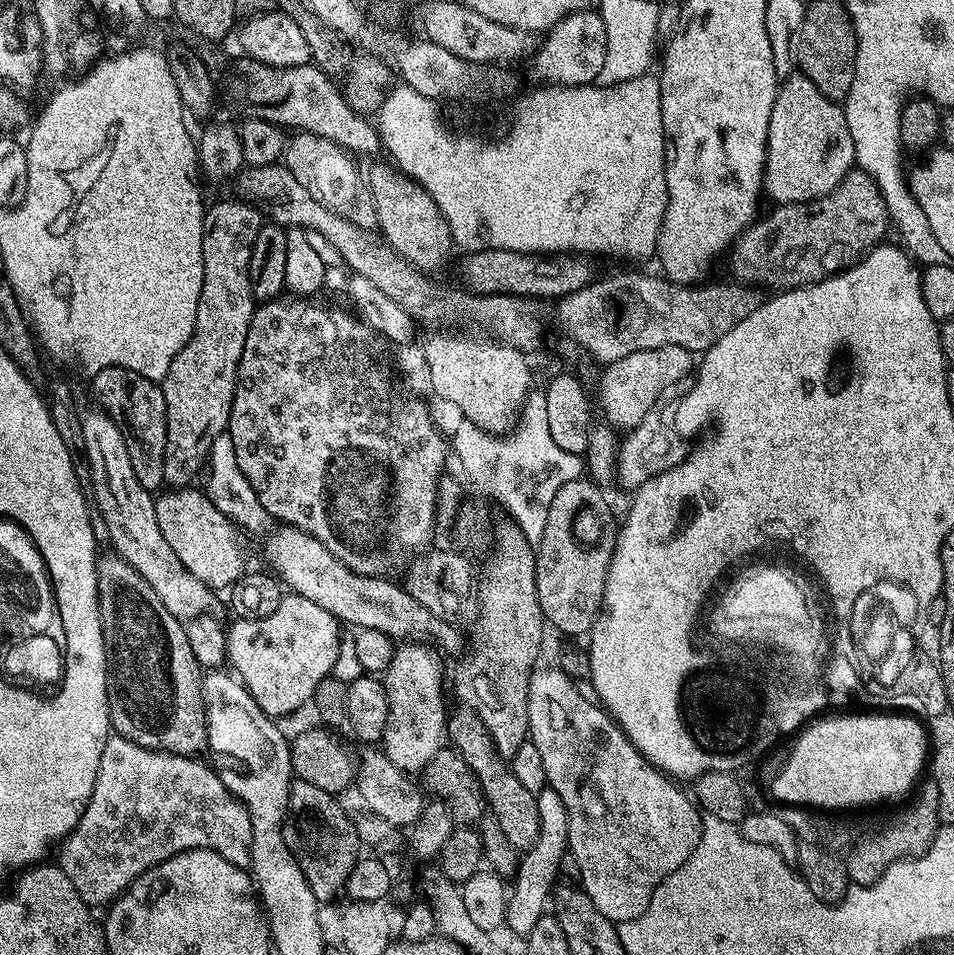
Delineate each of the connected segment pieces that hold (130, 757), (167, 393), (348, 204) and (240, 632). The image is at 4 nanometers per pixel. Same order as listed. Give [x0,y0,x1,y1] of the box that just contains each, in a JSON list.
[[58,735,252,906],[162,200,262,490],[283,132,377,229],[226,594,342,718]]

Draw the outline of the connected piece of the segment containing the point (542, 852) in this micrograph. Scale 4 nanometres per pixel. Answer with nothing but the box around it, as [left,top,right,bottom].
[505,814,569,938]

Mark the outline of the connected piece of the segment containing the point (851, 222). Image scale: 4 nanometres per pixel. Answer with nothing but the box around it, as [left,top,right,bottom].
[726,170,890,290]

